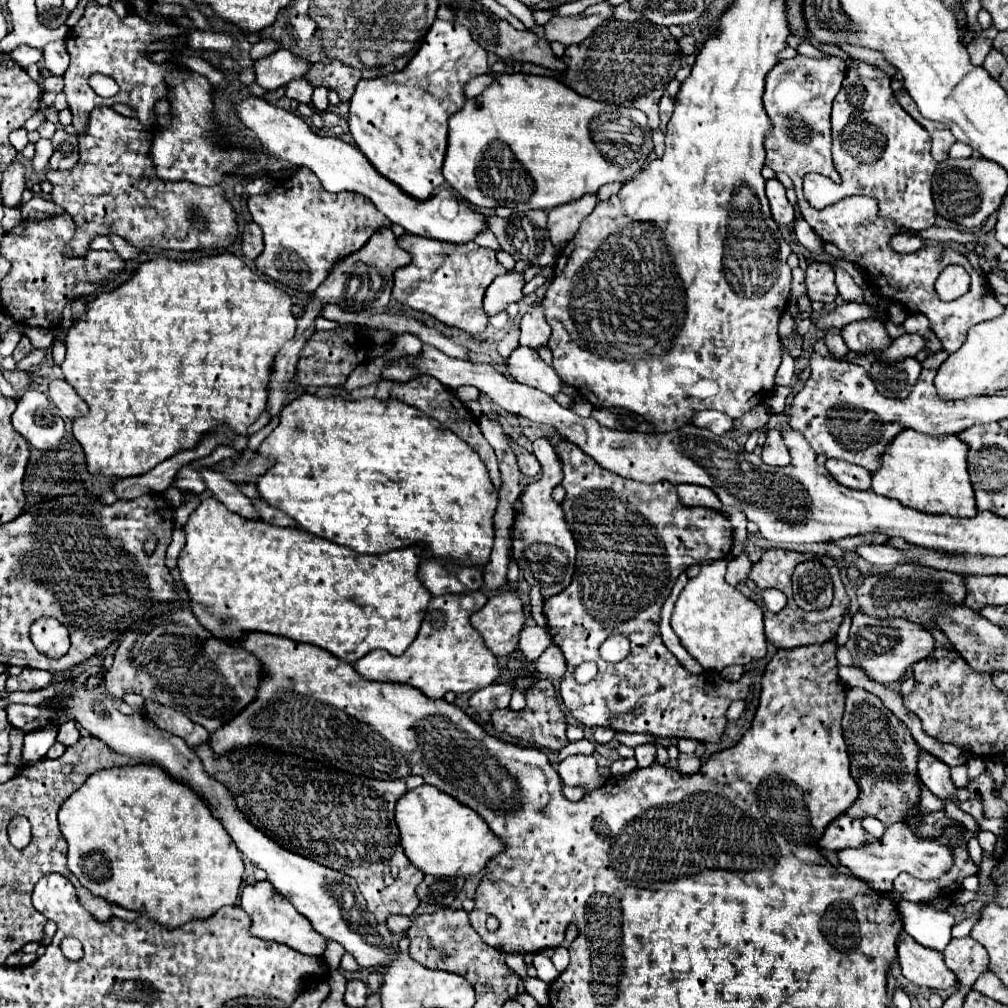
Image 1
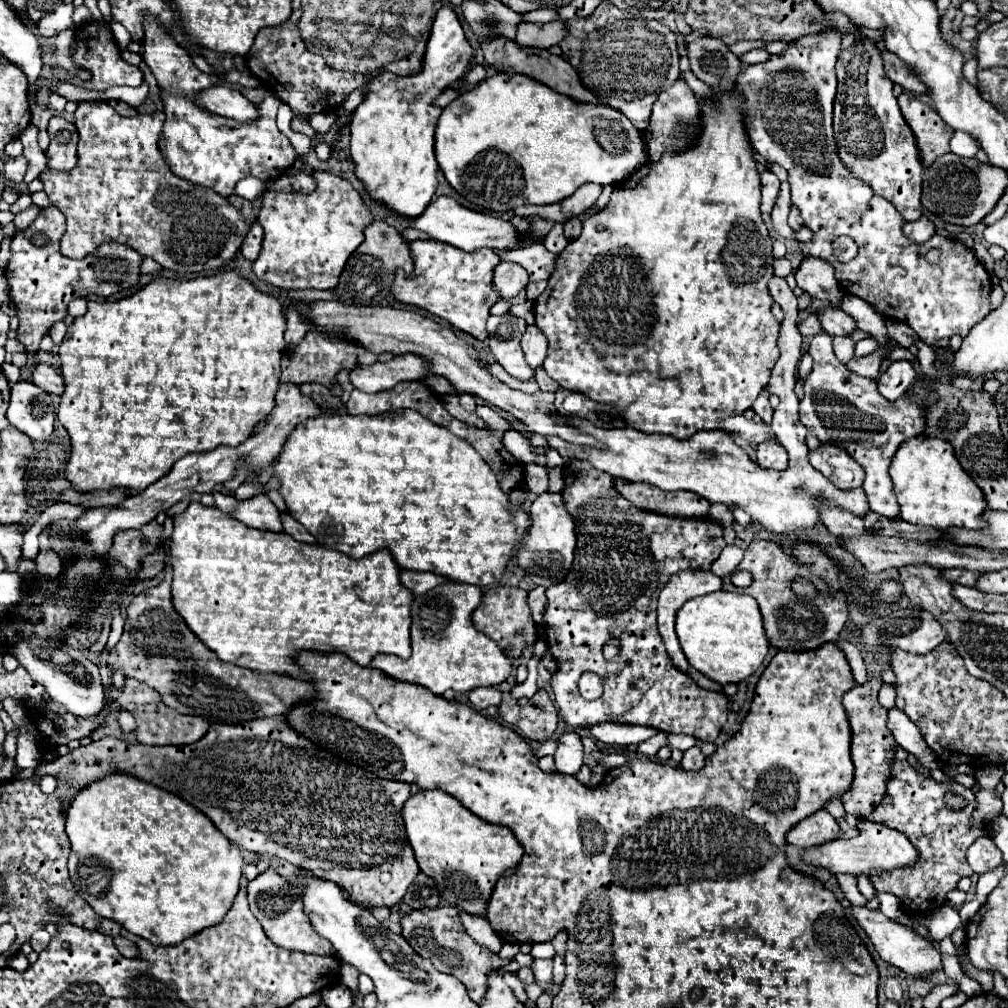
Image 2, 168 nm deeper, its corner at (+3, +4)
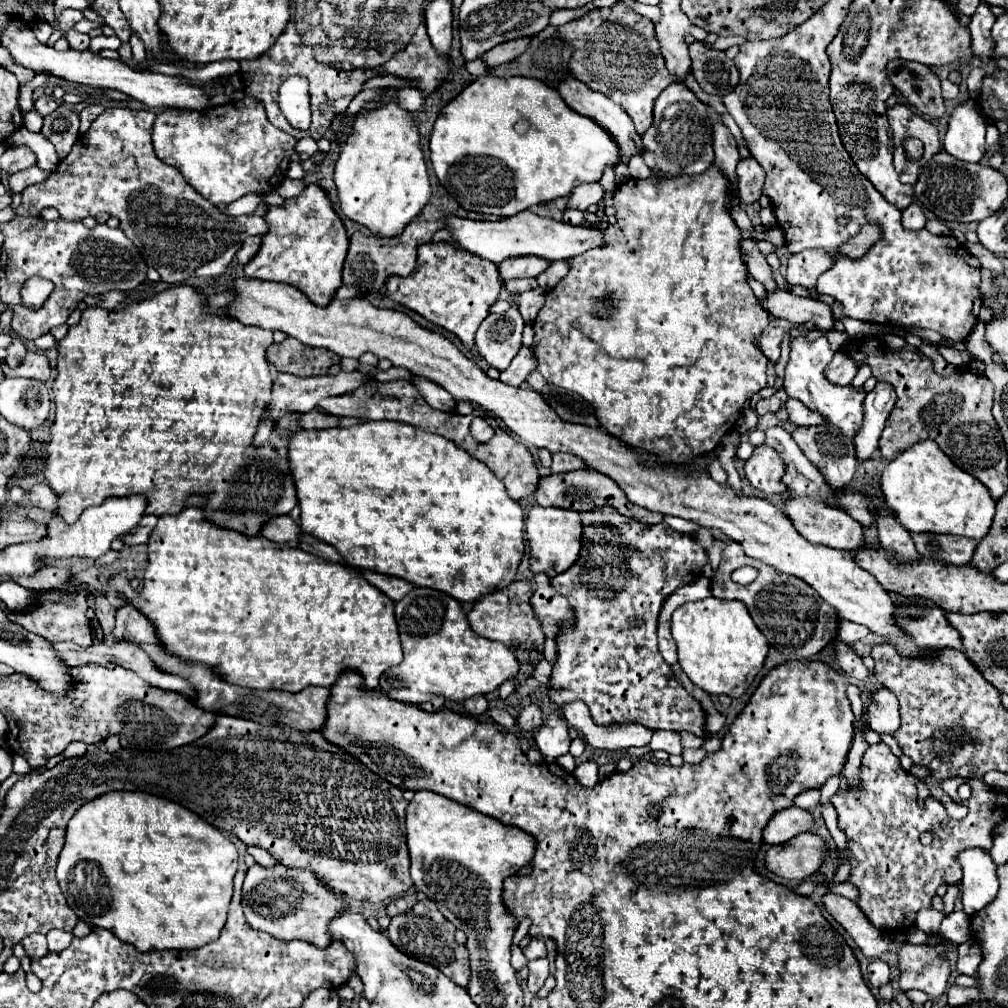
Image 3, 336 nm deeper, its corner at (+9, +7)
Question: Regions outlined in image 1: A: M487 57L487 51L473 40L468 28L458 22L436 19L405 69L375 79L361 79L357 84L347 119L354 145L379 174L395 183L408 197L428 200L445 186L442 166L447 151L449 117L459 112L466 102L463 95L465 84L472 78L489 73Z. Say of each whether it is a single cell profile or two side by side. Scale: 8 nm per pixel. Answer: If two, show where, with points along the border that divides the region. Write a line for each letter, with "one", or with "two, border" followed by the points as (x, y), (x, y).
A: one

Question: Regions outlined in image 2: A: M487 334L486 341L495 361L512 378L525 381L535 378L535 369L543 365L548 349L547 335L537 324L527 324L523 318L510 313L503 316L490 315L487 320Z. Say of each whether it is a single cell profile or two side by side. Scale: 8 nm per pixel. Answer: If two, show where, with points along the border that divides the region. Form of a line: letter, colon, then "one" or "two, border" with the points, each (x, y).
A: two, border (527, 324), (520, 336), (520, 347), (525, 360), (534, 369)

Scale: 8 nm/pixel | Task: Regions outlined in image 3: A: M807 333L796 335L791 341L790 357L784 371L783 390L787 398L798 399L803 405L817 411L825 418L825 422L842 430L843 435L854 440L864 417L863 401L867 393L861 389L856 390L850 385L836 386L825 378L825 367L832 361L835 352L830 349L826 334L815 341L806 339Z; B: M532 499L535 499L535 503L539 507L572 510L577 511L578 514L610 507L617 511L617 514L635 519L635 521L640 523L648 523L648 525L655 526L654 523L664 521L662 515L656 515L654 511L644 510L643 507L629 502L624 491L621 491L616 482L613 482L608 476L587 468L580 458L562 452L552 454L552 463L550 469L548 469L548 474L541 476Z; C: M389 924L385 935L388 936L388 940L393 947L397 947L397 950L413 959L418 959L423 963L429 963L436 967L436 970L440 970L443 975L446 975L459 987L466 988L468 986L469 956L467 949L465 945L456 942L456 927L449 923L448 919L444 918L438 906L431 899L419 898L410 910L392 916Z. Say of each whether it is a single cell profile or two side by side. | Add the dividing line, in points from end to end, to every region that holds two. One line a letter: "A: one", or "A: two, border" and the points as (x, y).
A: one
B: two, border (585, 467), (569, 470), (566, 473), (546, 475)
C: one

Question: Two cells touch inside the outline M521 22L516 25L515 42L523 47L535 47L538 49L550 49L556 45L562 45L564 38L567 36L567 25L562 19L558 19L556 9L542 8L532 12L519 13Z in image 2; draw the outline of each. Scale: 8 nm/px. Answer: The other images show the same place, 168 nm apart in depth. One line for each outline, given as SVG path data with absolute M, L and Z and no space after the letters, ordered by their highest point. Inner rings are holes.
M542 8L532 12L519 13L519 15L521 22L526 21L527 23L546 23L558 19L556 9L553 8Z
M562 19L546 23L527 23L524 21L516 25L515 42L523 47L550 49L555 44L562 45L567 32L567 25Z

